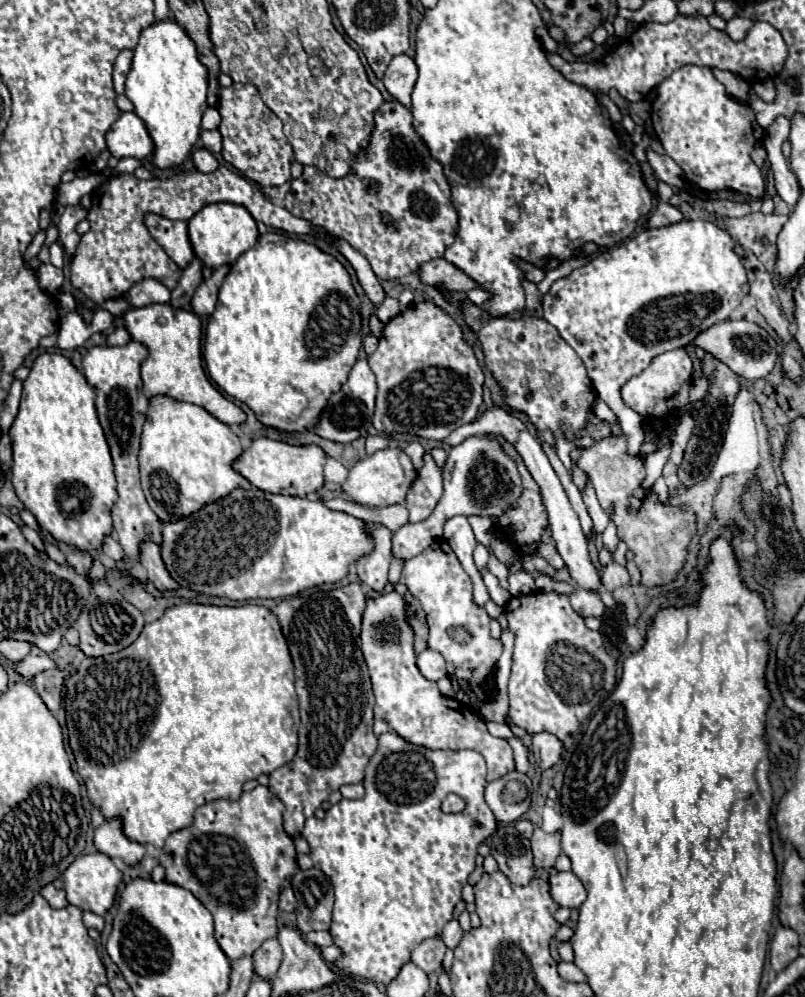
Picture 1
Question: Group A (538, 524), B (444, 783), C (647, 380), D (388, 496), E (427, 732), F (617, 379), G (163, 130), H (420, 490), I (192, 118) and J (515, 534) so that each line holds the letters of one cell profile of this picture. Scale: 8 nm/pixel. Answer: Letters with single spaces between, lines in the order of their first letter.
A J
B
C
D
E
F
G I
H

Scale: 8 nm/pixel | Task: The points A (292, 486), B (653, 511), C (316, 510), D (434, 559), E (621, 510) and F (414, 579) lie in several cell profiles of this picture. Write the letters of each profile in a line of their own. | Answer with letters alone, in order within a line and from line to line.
A
B E
C
D F

